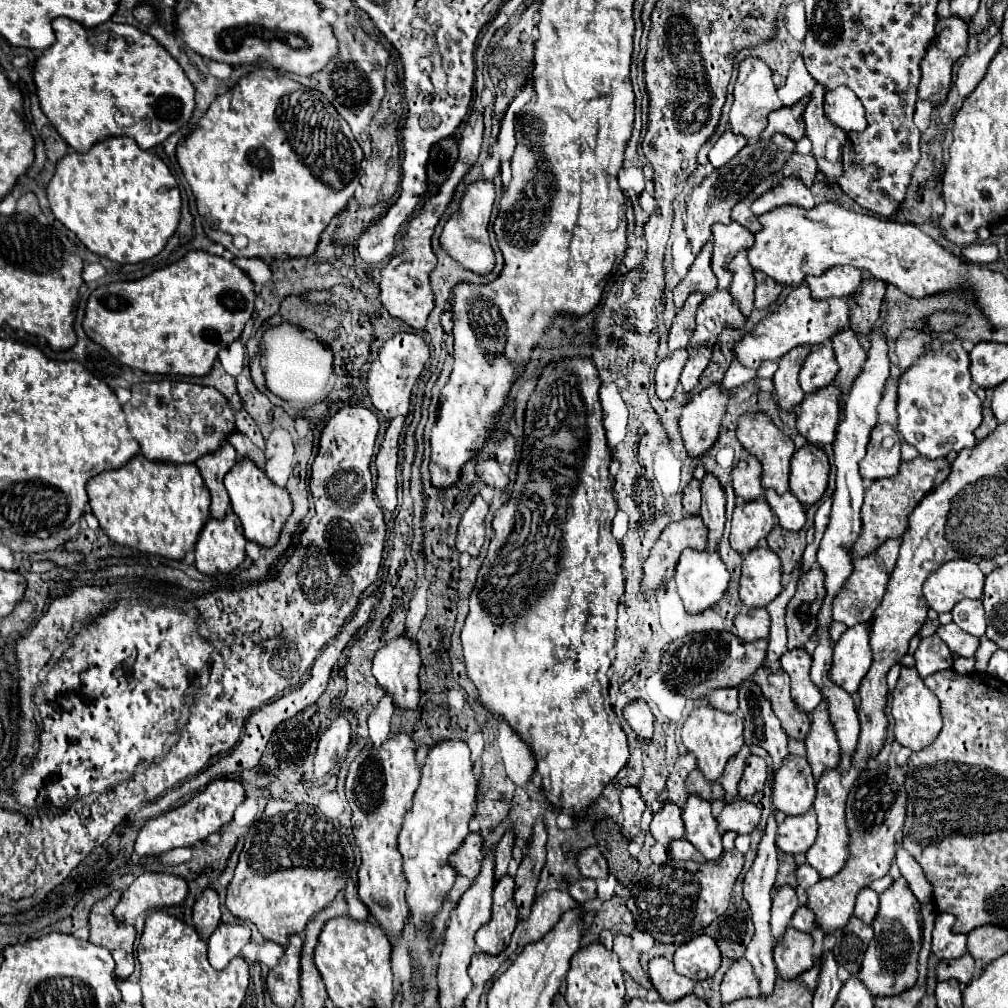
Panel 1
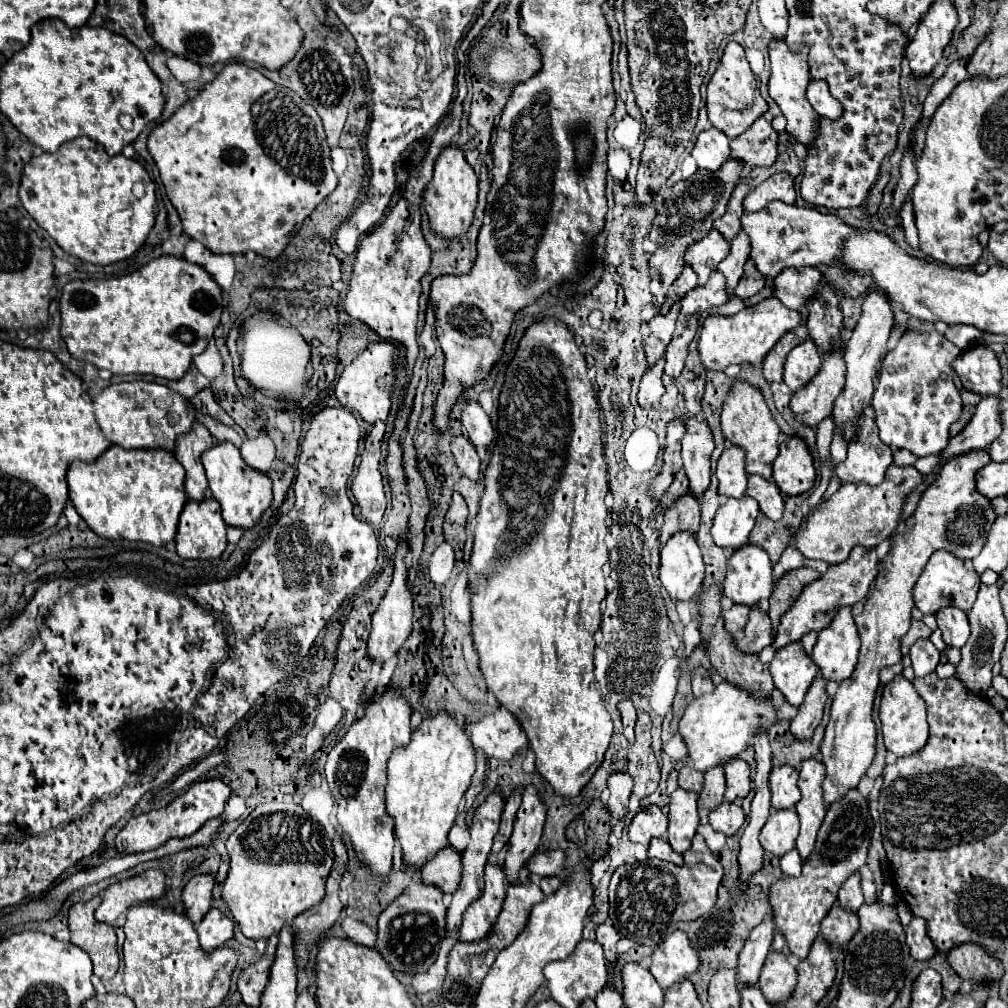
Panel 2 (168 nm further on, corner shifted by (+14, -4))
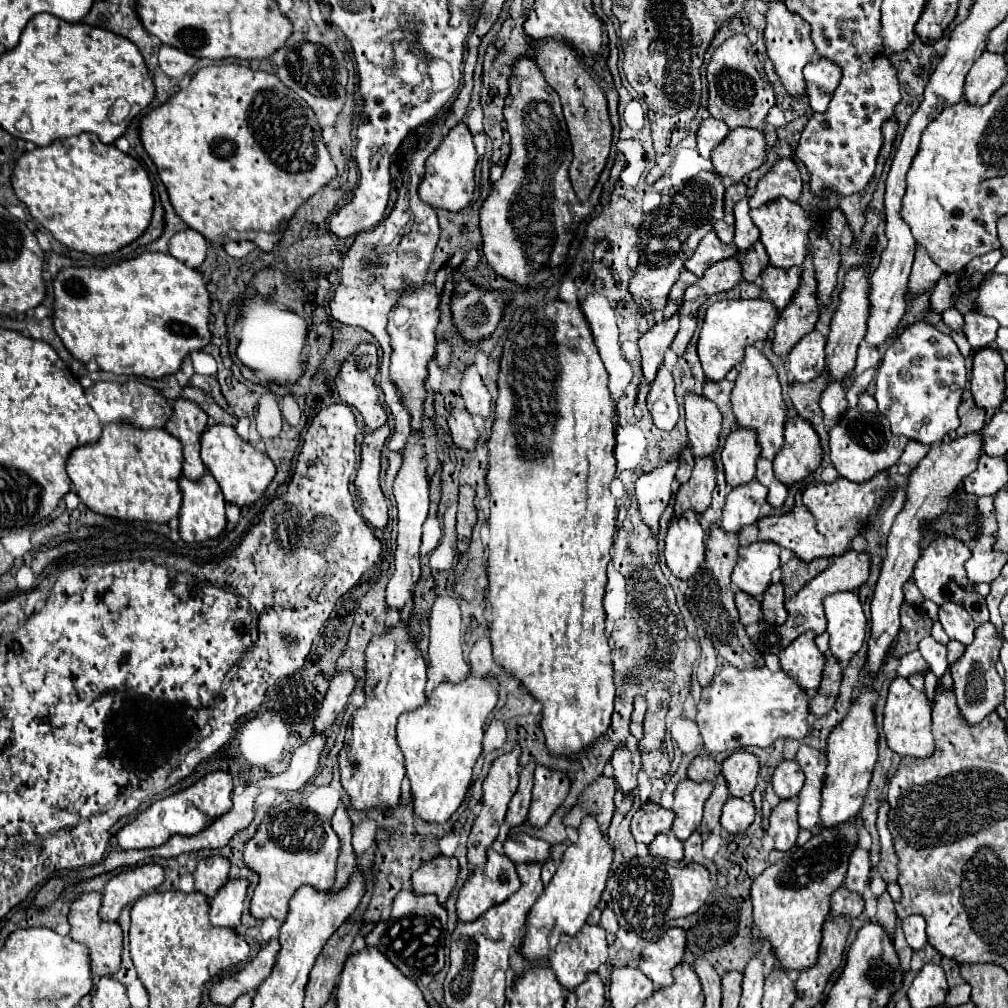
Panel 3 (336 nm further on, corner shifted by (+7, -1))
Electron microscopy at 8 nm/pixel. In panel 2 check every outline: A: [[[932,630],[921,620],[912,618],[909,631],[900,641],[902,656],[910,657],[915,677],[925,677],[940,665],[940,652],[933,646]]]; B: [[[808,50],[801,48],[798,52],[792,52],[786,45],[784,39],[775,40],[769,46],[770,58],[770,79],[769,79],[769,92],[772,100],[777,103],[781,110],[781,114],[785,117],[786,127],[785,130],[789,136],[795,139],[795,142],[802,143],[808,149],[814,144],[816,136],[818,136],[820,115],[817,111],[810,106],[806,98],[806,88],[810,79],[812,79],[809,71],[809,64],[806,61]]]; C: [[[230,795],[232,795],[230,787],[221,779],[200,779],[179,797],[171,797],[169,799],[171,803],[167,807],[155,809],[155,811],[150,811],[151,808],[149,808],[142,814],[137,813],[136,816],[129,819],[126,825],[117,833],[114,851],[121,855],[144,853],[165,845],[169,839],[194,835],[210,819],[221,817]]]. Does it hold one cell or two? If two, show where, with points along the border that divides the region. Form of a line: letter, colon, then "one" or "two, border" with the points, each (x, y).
A: two, border (929, 638), (919, 638), (909, 648), (908, 655)
B: one
C: one

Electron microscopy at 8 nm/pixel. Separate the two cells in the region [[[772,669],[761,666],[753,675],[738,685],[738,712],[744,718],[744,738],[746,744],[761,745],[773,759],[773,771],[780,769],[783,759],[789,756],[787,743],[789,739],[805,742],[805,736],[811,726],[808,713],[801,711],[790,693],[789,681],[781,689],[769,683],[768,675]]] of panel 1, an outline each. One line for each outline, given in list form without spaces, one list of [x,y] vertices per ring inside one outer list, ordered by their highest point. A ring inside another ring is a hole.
[[[761,666],[753,672],[750,677],[755,686],[760,688],[761,693],[770,701],[773,713],[781,722],[785,734],[790,739],[805,742],[805,736],[811,726],[808,713],[801,711],[790,693],[789,681],[785,681],[781,689],[777,689],[769,683],[768,675],[772,669]]]
[[[752,679],[738,685],[738,712],[744,718],[744,738],[746,744],[761,745],[773,759],[773,771],[780,769],[783,759],[789,756],[787,743],[789,736],[781,726],[781,722],[773,713],[768,701],[760,688]]]

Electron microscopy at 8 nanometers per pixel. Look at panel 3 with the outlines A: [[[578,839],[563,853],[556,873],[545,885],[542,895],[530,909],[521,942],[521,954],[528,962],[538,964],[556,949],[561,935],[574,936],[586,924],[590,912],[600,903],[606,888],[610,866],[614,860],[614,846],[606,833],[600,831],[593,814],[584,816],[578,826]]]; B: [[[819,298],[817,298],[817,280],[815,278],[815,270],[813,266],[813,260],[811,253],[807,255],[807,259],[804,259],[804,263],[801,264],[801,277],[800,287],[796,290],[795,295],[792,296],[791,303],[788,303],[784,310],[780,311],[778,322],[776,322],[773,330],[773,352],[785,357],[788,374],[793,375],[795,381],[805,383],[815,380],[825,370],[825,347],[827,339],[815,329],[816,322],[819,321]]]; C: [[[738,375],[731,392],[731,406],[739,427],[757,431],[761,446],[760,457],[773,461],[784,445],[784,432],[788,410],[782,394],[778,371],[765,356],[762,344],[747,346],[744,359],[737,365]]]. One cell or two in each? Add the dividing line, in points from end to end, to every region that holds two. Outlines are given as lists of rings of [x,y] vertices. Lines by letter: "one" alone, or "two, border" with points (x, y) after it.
A: one
B: two, border (814, 329), (806, 333), (787, 352), (785, 357)
C: one

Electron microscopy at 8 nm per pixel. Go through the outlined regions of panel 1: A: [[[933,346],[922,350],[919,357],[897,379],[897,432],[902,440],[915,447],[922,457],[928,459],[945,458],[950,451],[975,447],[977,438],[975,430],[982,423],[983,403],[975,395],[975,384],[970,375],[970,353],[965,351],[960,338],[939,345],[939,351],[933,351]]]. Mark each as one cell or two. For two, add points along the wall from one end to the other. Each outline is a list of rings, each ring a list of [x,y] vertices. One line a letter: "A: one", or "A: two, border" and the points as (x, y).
A: one

